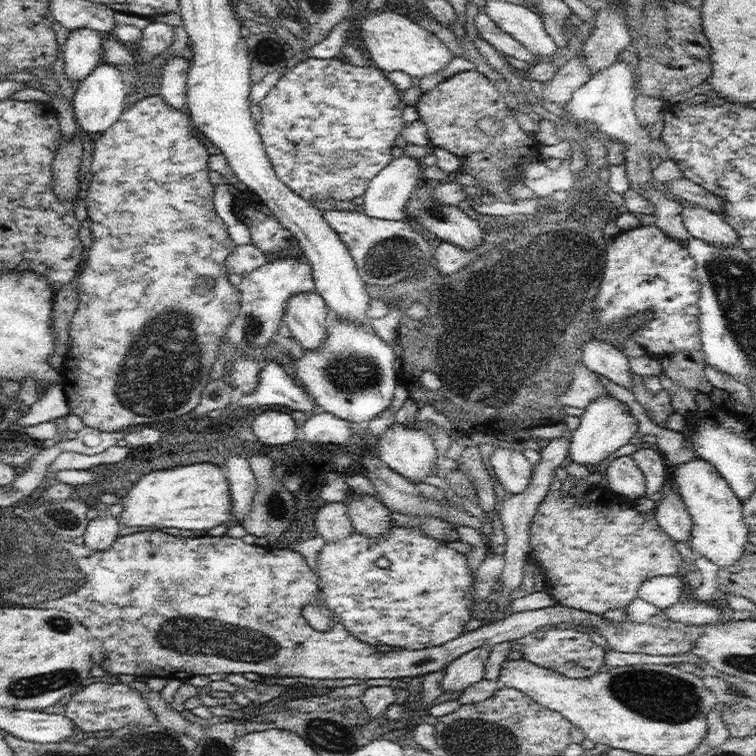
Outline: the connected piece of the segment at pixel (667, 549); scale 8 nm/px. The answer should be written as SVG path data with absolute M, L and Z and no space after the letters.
M598 487L586 491L583 495L576 497L572 496L570 491L549 490L541 502L541 505L536 511L536 516L532 518L532 524L529 527L530 535L530 548L532 550L531 557L537 560L537 564L543 568L546 575L547 588L546 592L556 600L557 604L562 606L578 609L586 612L591 612L597 615L604 614L607 610L614 608L626 608L636 597L639 591L640 585L645 580L652 578L653 576L662 575L679 575L683 571L684 562L682 555L678 553L674 541L671 537L662 530L662 527L658 525L655 518L655 510L651 510L652 514L642 514L634 504L634 500L629 498L623 498L617 493L614 493L609 488L599 489Z

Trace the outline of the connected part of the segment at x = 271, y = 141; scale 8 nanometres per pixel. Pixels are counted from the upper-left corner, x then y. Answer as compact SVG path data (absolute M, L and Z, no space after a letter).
M308 57L300 61L289 71L286 71L280 80L266 93L266 96L259 102L261 108L261 120L257 123L256 130L261 136L266 154L278 175L278 178L287 184L295 193L298 193L304 200L352 200L363 196L370 184L370 181L383 169L390 164L395 157L394 140L400 135L404 126L402 119L403 103L401 92L388 80L386 73L374 66L360 67L348 63L343 57L333 57L320 59Z

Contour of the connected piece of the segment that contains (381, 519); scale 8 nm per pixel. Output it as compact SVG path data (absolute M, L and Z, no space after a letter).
M367 493L354 495L347 502L354 531L378 538L393 526L389 510L378 497Z

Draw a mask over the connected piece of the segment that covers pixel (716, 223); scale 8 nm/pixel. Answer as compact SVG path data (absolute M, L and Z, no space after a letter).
M698 205L694 207L683 207L681 215L687 232L693 238L704 240L708 244L714 244L718 248L734 248L739 243L738 232L724 220L723 215L716 214Z

